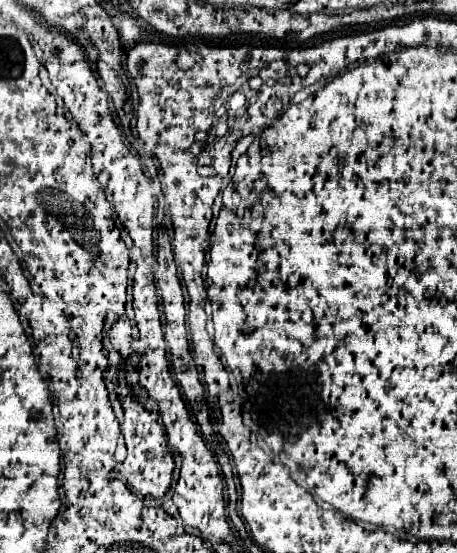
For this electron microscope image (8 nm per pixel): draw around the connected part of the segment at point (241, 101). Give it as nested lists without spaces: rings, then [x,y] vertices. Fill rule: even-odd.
[[[235,92],[230,96],[228,102],[228,116],[234,117],[239,108],[245,107],[247,105],[247,99],[241,92]]]

